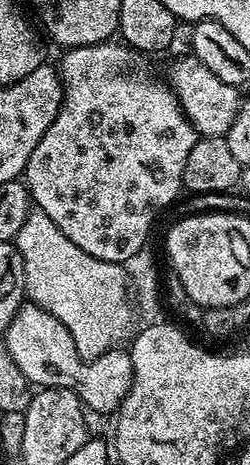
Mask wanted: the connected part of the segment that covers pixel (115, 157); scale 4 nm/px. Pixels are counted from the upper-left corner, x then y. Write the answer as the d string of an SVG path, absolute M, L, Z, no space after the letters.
M121 41L70 47L59 62L63 80L61 111L51 121L47 133L35 145L23 172L30 200L36 210L47 213L67 237L75 241L83 253L99 257L99 261L128 264L129 260L129 130L133 127L186 127L189 124L172 90L149 91L153 83L145 72L138 52Z

